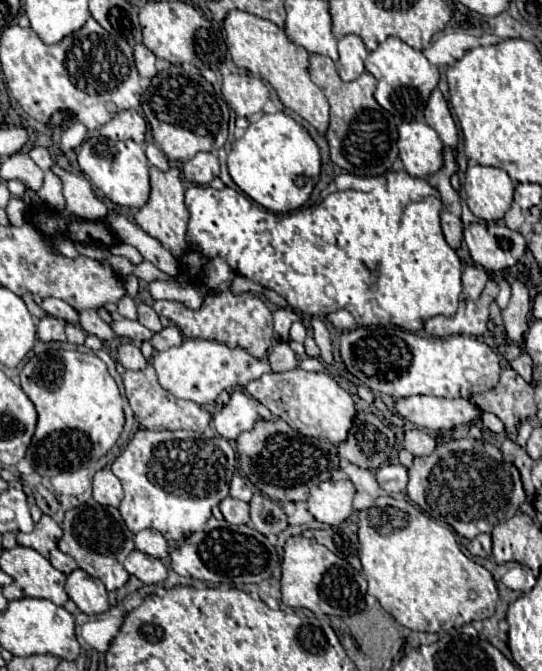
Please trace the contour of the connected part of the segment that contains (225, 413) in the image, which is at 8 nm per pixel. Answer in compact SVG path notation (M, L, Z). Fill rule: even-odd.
M240 390L232 392L232 400L214 414L214 428L226 440L236 440L244 430L252 430L258 422L256 400Z

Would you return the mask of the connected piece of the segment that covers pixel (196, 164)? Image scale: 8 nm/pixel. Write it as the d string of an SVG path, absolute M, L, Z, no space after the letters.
M200 152L182 164L182 174L192 184L208 184L220 174L218 158L212 152Z

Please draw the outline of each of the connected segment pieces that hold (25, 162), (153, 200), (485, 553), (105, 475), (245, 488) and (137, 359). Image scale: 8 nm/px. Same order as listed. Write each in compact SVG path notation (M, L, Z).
M26 154L10 156L2 166L6 166L6 172L2 172L2 178L6 178L6 180L18 178L18 180L24 180L30 190L34 190L34 192L40 190L44 172Z
M152 166L150 168L150 186L152 186L152 192L150 192L148 202L134 216L136 224L144 232L148 232L152 238L156 238L166 250L170 250L174 258L180 260L186 254L186 248L188 248L186 232L188 232L190 214L184 206L184 188L182 188L182 182L180 182L178 168L170 168L166 174L162 174L160 170L154 170L154 166Z
M478 534L474 540L470 540L468 550L472 556L492 558L492 536L490 534Z
M104 468L94 476L94 500L102 506L120 506L122 502L122 484L112 470Z
M234 474L232 482L230 482L230 496L238 498L242 502L250 502L252 498L252 486L246 478L242 478L240 474Z
M126 342L122 344L122 348L118 350L118 358L116 358L126 370L144 370L148 366L148 360L142 356L140 348Z

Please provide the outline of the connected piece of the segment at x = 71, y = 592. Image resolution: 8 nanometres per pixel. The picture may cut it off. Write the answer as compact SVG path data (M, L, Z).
M74 570L72 574L68 574L66 580L66 592L70 596L70 600L74 600L74 604L90 616L98 616L102 612L106 612L110 608L108 604L108 594L106 588L100 580L88 576L84 570Z

